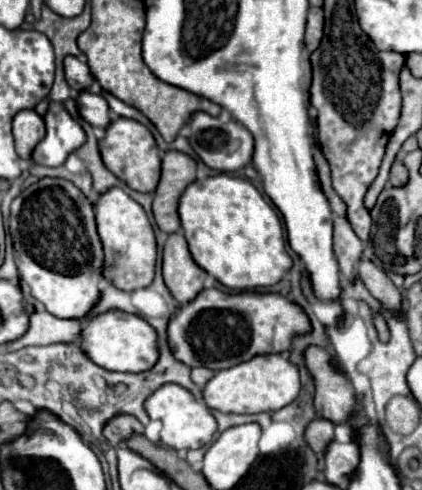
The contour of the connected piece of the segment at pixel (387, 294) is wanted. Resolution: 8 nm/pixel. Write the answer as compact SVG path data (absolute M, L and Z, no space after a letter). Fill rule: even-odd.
M361 257L359 265L357 265L357 275L363 281L363 285L371 291L371 295L383 303L383 307L395 309L397 315L403 317L403 313L399 311L401 309L401 293L391 283L391 279L387 277L387 273L381 267L377 267L371 259Z

